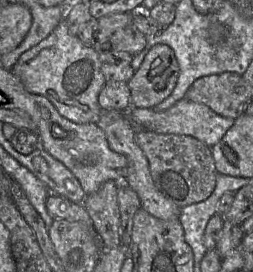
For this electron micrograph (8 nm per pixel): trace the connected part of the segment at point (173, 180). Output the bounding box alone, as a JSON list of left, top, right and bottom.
[135,130,218,209]

